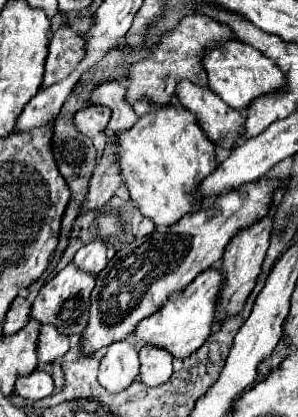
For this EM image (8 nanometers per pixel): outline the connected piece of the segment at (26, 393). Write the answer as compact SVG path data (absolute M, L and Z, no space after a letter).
M36 368L30 376L18 378L16 394L24 400L42 400L54 392L54 380L46 370Z

